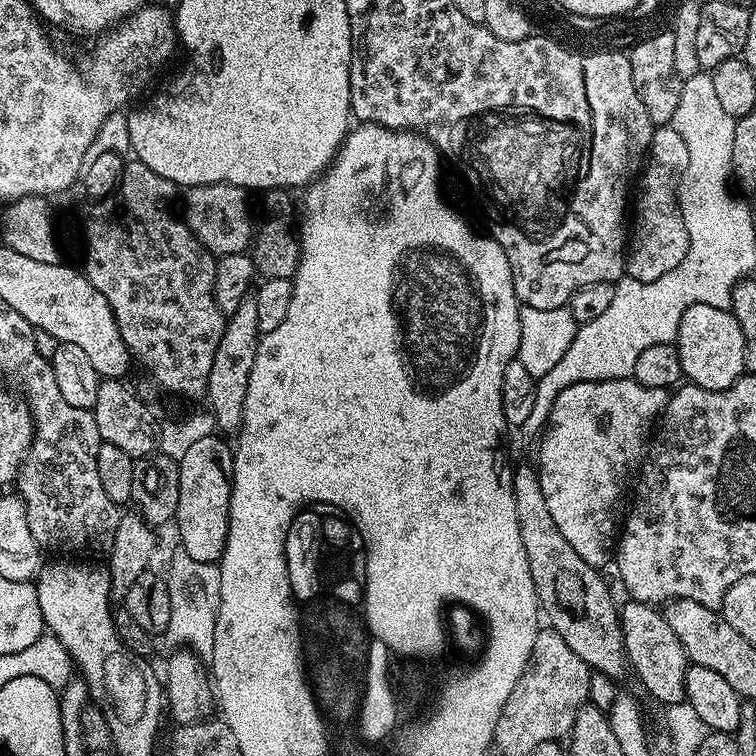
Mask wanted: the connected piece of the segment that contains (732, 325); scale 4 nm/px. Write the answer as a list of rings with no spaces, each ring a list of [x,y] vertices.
[[[709,304],[690,306],[682,314],[682,322],[678,322],[674,343],[684,376],[706,390],[726,390],[734,386],[738,377],[745,375],[746,346],[742,338],[742,326],[738,326],[729,309]]]

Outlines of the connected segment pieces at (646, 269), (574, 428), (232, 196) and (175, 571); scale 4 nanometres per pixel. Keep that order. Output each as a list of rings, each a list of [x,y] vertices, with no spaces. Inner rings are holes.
[[[660,126],[652,133],[652,141],[648,147],[648,155],[642,165],[642,171],[638,176],[640,189],[634,192],[634,208],[636,204],[636,217],[630,220],[630,239],[626,244],[626,275],[638,282],[654,282],[654,278],[662,278],[662,274],[670,274],[674,266],[686,258],[688,249],[688,231],[686,222],[682,222],[680,213],[680,179],[686,170],[686,162],[689,160],[686,151],[686,141],[682,134],[670,126]]]
[[[631,378],[578,382],[562,390],[562,394],[558,394],[550,410],[547,425],[538,440],[538,471],[542,482],[542,494],[546,494],[546,506],[558,526],[558,531],[582,557],[582,562],[586,562],[591,568],[603,569],[603,564],[613,559],[616,545],[622,535],[622,513],[626,508],[624,495],[627,492],[629,495],[630,485],[640,471],[648,451],[650,437],[668,404],[669,395],[667,388],[642,386]]]
[[[194,184],[182,196],[182,216],[198,242],[219,258],[226,254],[248,252],[254,239],[254,216],[248,201],[249,189],[233,184]]]
[[[176,550],[172,556],[172,565],[166,571],[168,589],[170,590],[170,626],[166,636],[170,638],[184,650],[191,650],[200,657],[201,660],[211,661],[214,654],[214,632],[218,626],[218,610],[220,609],[220,599],[222,598],[222,574],[219,563],[198,562],[195,558],[190,558],[182,550]]]

